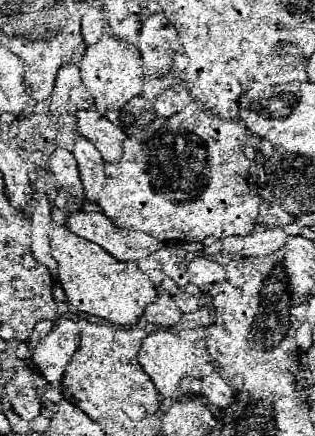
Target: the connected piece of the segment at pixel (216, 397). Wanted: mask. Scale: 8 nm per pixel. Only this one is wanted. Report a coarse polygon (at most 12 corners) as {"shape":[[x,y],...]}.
{"shape":[[219,373],[203,379],[203,399],[229,407],[233,391]]}

